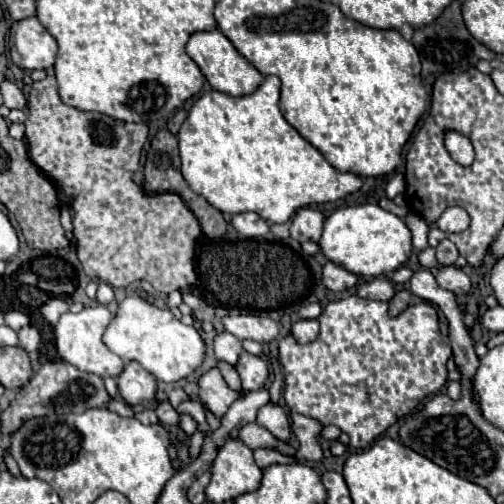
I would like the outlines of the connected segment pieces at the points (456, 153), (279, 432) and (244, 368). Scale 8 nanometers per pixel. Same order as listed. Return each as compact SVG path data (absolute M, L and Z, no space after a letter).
M448 132L446 134L446 150L458 164L472 164L474 162L474 148L470 140L458 132Z
M266 404L258 410L258 420L260 426L264 426L266 430L270 430L278 440L288 440L290 438L290 420L288 414L284 412L282 406L274 406L274 404Z
M244 350L240 354L238 362L236 362L236 370L242 378L242 390L244 392L266 388L266 382L268 382L268 376L270 376L270 364L268 364L266 358L248 354Z

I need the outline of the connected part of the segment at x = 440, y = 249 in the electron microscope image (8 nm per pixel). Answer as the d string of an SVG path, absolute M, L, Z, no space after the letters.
M442 240L435 249L438 262L442 262L442 266L452 266L458 258L458 250L450 240Z

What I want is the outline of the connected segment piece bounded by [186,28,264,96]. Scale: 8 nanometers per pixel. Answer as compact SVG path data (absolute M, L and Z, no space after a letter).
M216 28L210 32L194 32L186 44L188 56L200 66L204 78L214 90L226 92L230 96L252 94L264 80L264 76L234 48L234 44Z

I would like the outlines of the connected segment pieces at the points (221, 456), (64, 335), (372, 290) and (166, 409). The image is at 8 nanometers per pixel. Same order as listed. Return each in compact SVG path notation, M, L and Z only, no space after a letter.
M230 440L218 450L218 456L210 468L210 474L212 474L212 478L210 478L210 484L206 488L206 498L212 502L234 500L240 494L256 490L260 486L260 480L262 480L262 470L256 466L252 450L242 440Z
M90 306L90 308L84 308L82 312L78 312L78 314L64 312L60 316L58 324L54 326L54 338L56 338L58 356L64 362L70 362L72 366L78 366L80 370L98 374L102 378L106 378L106 376L116 378L122 372L124 362L122 362L122 358L112 354L102 342L102 334L104 334L106 326L110 324L110 320L112 320L112 314L110 314L110 310L106 306Z
M374 278L370 282L358 284L356 294L360 298L370 298L370 300L384 300L388 302L394 296L394 286L386 278Z
M168 400L156 408L156 416L164 426L178 426L178 412L170 406Z

